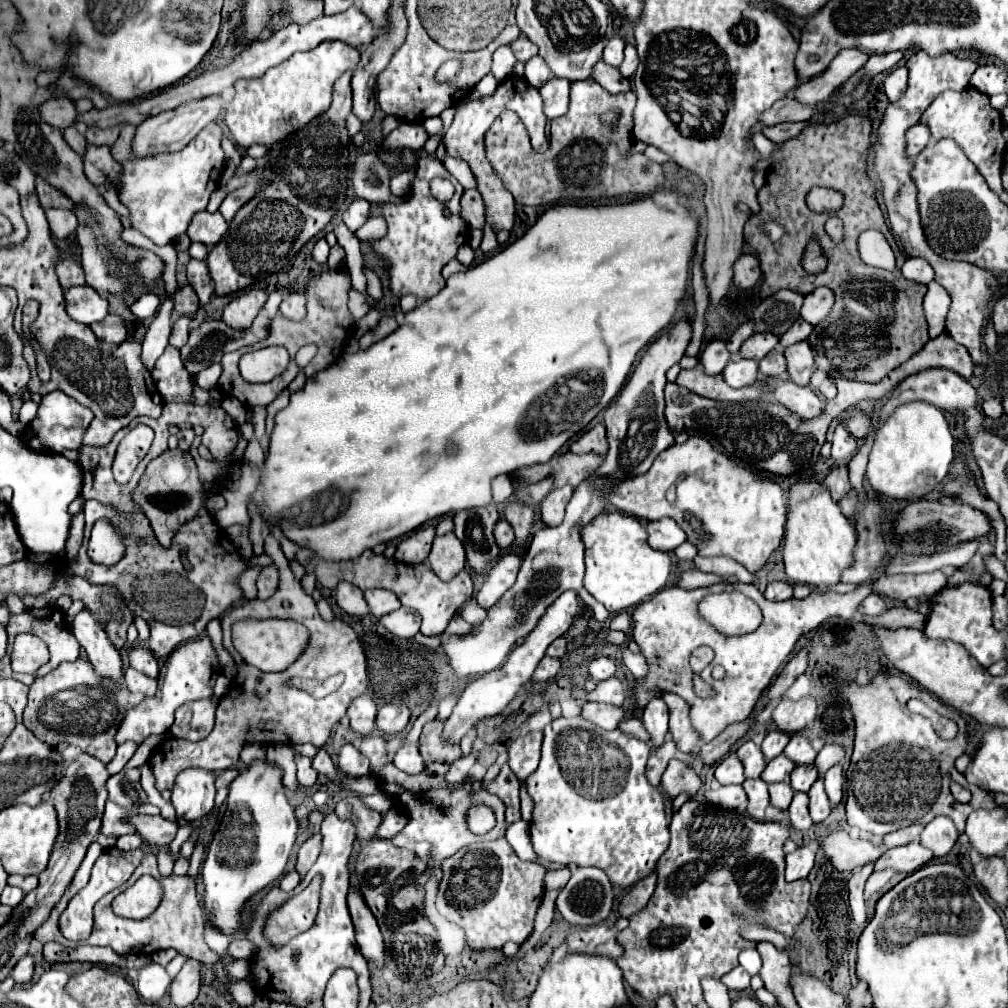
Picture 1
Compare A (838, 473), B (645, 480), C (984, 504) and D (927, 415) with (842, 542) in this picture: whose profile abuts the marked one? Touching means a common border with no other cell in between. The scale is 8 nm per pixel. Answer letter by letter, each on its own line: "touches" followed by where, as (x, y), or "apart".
A: touches (829, 493)
B: touches (786, 518)
C: apart
D: apart

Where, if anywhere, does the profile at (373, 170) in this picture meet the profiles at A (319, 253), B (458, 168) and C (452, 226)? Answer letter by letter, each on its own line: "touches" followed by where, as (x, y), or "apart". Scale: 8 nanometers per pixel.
A: apart
B: apart
C: touches (380, 202)

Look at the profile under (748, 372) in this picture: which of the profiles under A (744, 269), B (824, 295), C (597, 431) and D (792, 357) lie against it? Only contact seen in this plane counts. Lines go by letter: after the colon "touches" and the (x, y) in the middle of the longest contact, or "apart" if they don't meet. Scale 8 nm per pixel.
A: apart
B: apart
C: apart
D: apart

